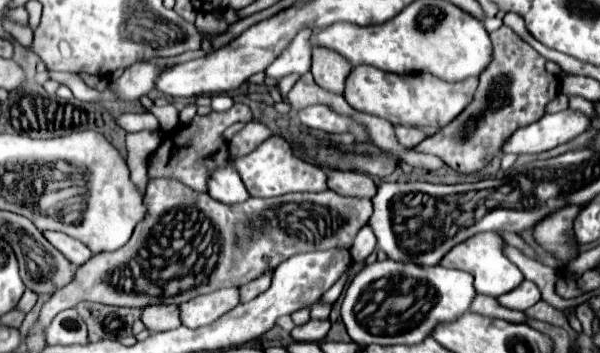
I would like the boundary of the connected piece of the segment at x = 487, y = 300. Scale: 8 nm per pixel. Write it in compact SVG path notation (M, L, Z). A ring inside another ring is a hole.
M476 295L472 299L472 305L470 305L470 311L474 313L480 313L480 315L486 315L486 317L500 317L500 319L506 319L506 321L516 321L516 323L524 323L526 321L526 315L520 313L520 311L512 311L512 309L506 309L502 307L496 299L488 297L488 295Z

